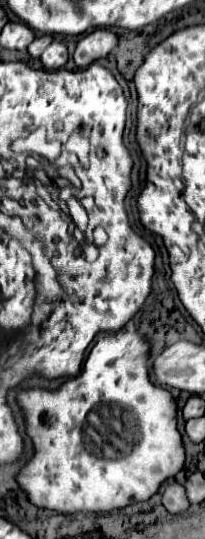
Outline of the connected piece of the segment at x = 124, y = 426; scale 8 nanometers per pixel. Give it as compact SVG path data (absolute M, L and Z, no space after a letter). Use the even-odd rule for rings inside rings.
M138 332L106 334L96 340L84 370L74 380L66 380L54 391L23 387L17 392L17 402L26 414L26 430L36 448L34 458L18 474L18 482L34 506L64 514L110 512L130 502L148 500L166 478L182 468L184 448L176 430L176 402L168 390L150 382L146 368L148 350L150 344Z

